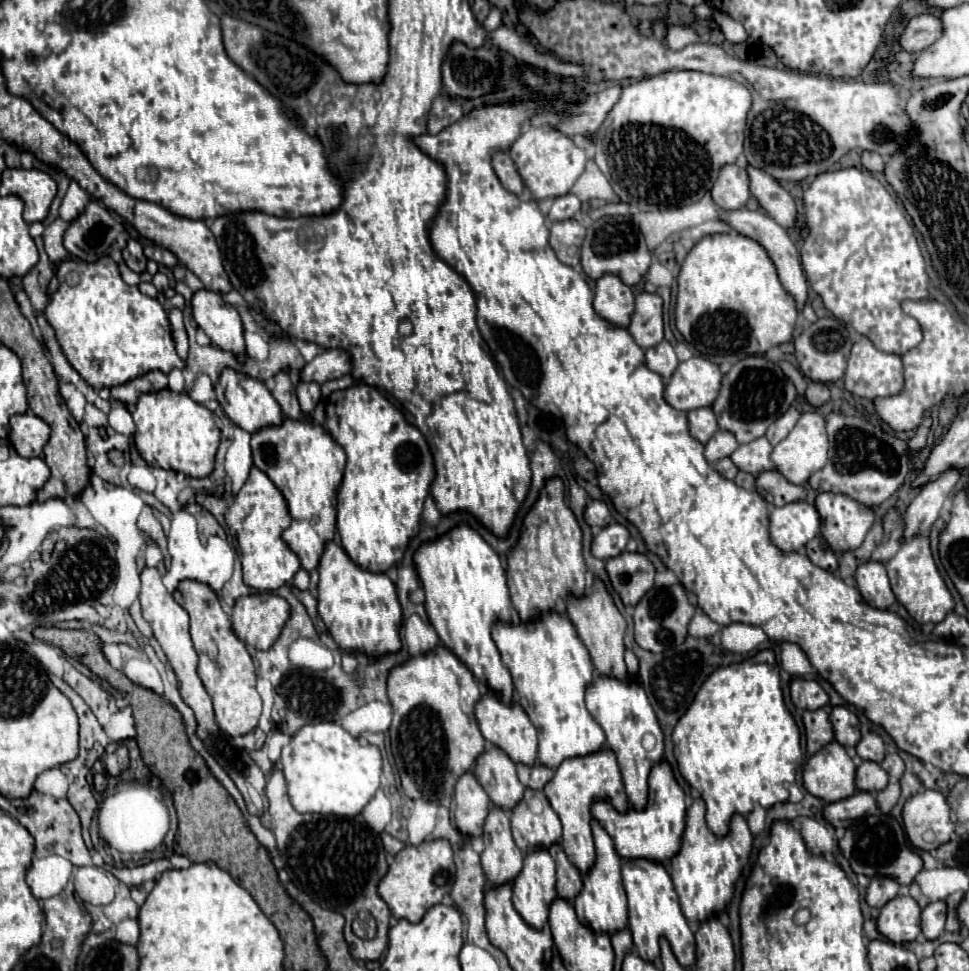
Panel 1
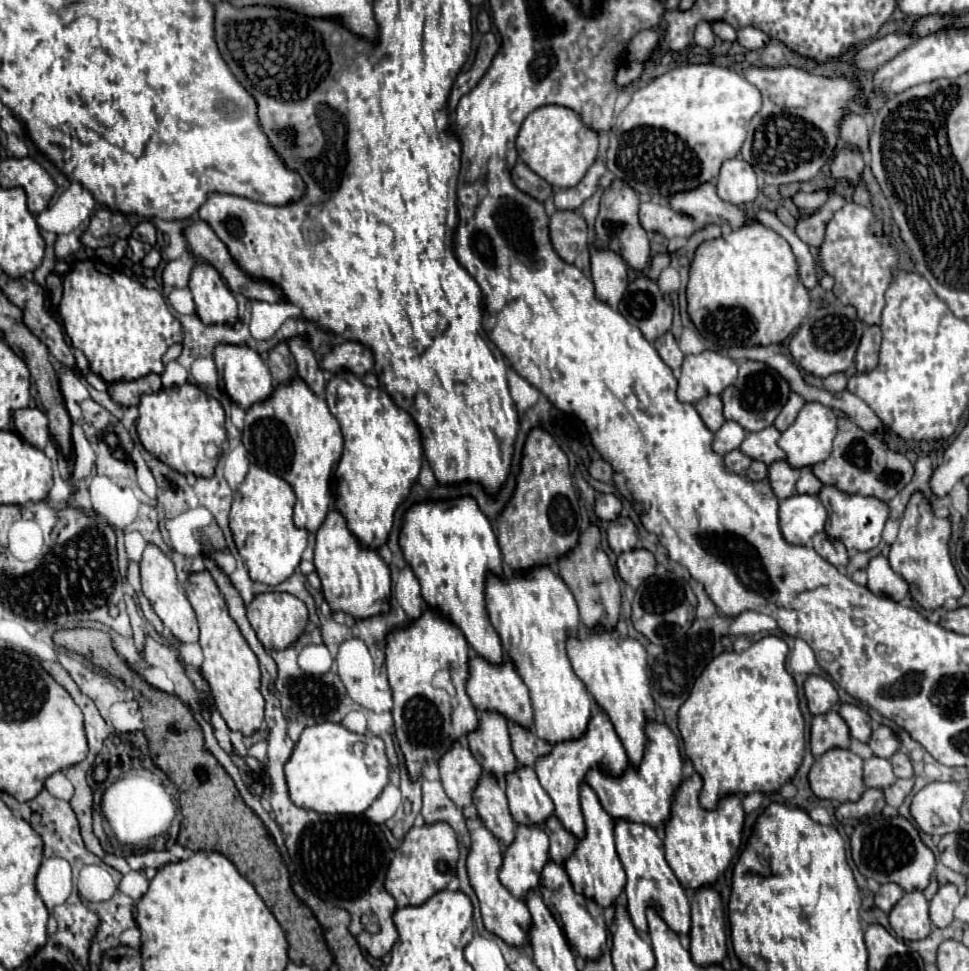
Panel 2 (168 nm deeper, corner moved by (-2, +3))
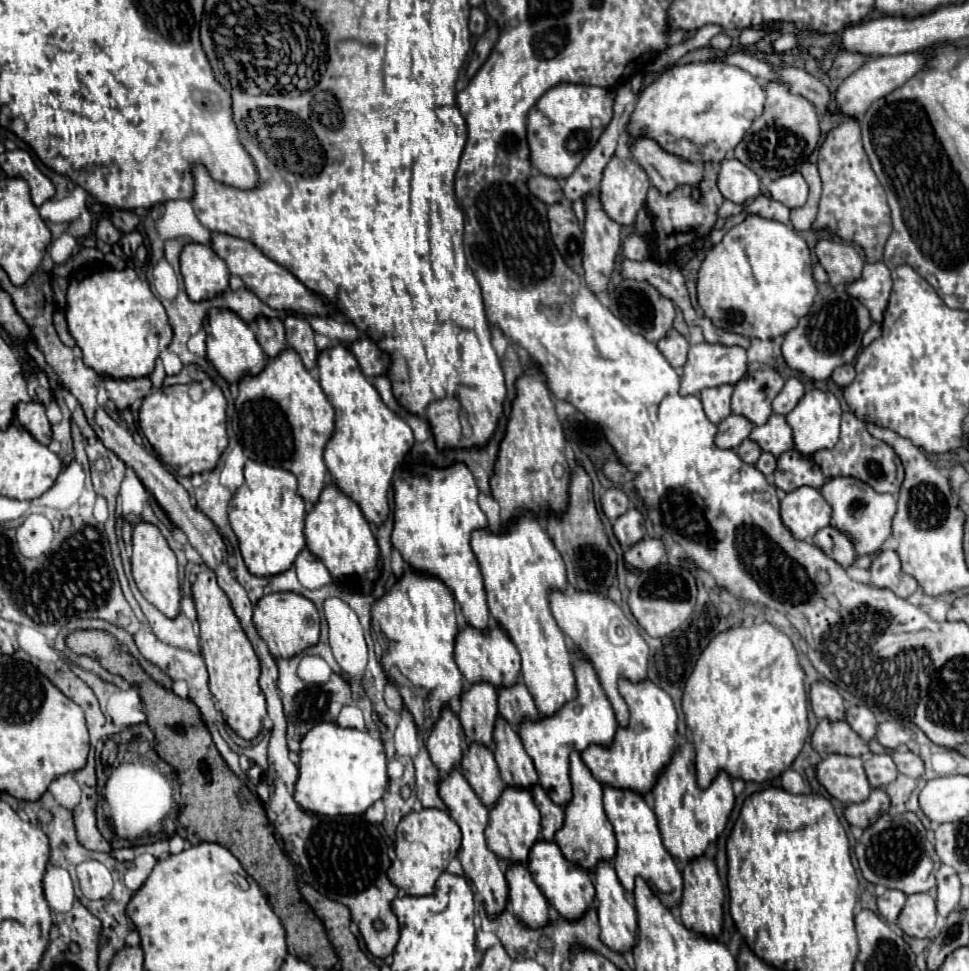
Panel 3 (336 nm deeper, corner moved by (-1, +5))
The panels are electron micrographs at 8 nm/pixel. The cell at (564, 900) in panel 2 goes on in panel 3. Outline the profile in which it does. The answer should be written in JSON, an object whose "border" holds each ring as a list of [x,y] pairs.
{"border":[[[535,843],[535,847],[531,849],[529,855],[529,863],[527,869],[531,871],[535,883],[539,885],[539,889],[543,891],[543,895],[547,897],[549,905],[553,909],[557,909],[557,913],[567,919],[567,921],[577,921],[583,915],[587,915],[587,911],[591,909],[593,901],[595,901],[595,885],[593,885],[593,877],[583,871],[581,867],[575,867],[571,863],[567,863],[567,859],[563,857],[563,853],[559,851],[557,843]]]}

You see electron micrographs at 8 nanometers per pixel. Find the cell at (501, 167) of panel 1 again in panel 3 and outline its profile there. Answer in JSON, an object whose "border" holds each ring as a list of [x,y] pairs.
{"border":[[[533,175],[533,177],[529,177],[527,187],[529,187],[529,191],[531,191],[537,199],[541,199],[545,205],[559,203],[559,201],[563,199],[563,191],[561,191],[559,183],[557,183],[553,177]]]}

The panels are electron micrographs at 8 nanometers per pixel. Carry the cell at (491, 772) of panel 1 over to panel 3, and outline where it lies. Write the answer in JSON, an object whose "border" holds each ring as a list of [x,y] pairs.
{"border":[[[479,683],[479,687],[467,687],[467,691],[461,695],[459,721],[465,729],[469,743],[473,741],[483,747],[491,747],[497,715],[499,711],[495,687]]]}

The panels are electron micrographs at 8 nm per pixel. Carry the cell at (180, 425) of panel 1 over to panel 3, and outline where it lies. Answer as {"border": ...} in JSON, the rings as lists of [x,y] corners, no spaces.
{"border":[[[189,383],[165,385],[153,389],[151,395],[143,399],[139,409],[139,427],[165,465],[173,467],[175,473],[183,477],[191,477],[215,469],[227,447],[225,407],[227,401],[215,383],[201,383],[201,393],[195,393]]]}

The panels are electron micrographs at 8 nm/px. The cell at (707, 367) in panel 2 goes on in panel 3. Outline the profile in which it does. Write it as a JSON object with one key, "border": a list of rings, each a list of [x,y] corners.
{"border":[[[699,343],[691,345],[681,377],[681,395],[699,395],[707,387],[735,385],[747,371],[747,351]]]}

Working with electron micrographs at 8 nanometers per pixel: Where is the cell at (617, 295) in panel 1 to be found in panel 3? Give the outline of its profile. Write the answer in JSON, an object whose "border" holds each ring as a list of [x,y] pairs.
{"border":[[[597,193],[587,197],[587,217],[585,217],[585,249],[583,249],[583,269],[585,269],[585,283],[593,293],[605,293],[611,275],[615,271],[615,261],[621,251],[621,227],[611,221],[605,211],[601,209]]]}

